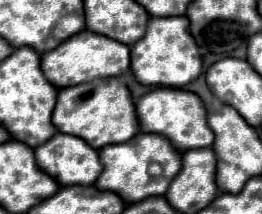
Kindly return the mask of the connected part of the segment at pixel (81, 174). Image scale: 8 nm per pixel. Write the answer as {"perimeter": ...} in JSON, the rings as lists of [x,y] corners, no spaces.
{"perimeter":[[[56,133],[36,147],[34,155],[38,167],[60,187],[94,185],[102,171],[98,151],[74,135]]]}

